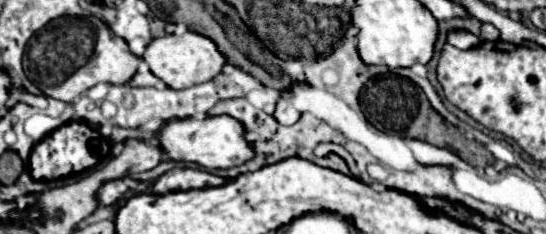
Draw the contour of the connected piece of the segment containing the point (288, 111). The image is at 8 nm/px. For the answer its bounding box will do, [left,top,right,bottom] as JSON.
[273,98,299,124]

